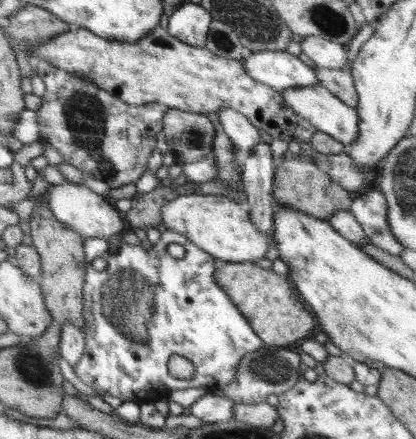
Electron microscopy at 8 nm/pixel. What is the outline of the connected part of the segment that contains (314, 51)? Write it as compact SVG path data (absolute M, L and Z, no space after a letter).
M307 36L299 42L303 54L309 56L317 68L339 69L347 66L347 47L323 36Z

